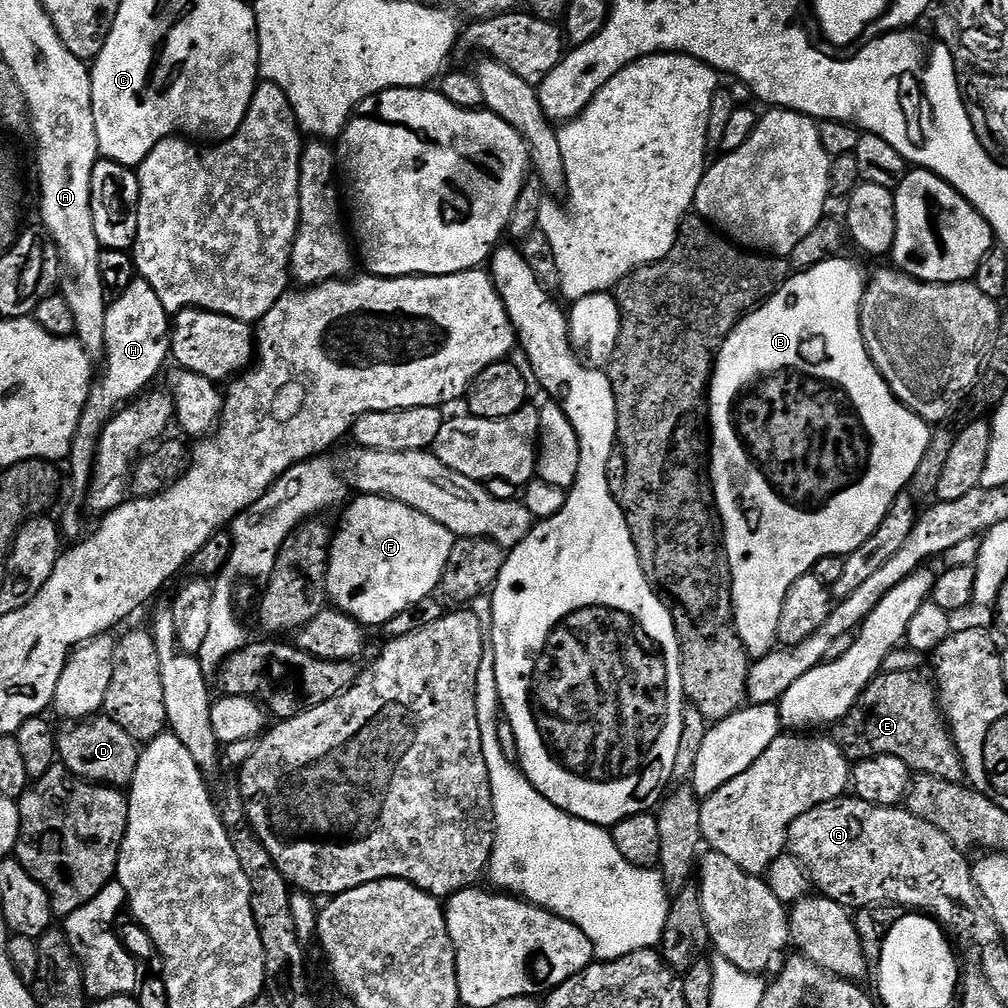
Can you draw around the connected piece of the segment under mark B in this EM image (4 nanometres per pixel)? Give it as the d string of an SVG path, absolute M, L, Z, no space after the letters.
M844 259L827 260L813 268L789 275L773 296L769 296L760 307L741 316L716 356L711 387L706 393L706 420L709 425L716 424L714 491L716 509L722 514L724 549L728 551L728 565L732 571L732 607L738 638L742 638L744 648L752 658L766 656L777 647L782 606L790 586L794 586L798 578L809 575L822 558L849 556L858 550L858 546L862 546L862 542L866 542L866 538L870 538L870 534L874 534L874 530L878 530L882 518L886 518L897 496L911 485L914 470L918 470L918 462L922 462L922 454L926 454L933 433L928 421L901 404L874 366L860 329L860 307L866 287L866 272L864 276L863 270L854 261Z

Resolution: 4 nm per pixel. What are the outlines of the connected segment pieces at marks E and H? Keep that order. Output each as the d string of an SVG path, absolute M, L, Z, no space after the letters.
M881 671L879 676L868 683L868 688L860 696L859 702L853 706L848 717L835 725L835 742L849 761L869 760L875 756L893 756L902 758L902 762L906 762L906 766L911 768L913 773L937 776L946 782L959 784L965 779L964 763L956 749L952 730L944 718L937 689L929 681L928 685L922 677L920 672L894 674Z
M137 279L130 282L130 286L122 294L122 298L111 301L106 310L106 330L104 331L104 377L93 383L86 406L82 410L82 418L78 418L78 430L72 439L72 449L66 457L66 464L72 467L72 480L80 487L80 490L87 489L88 481L92 478L92 467L98 450L98 440L106 422L115 416L125 404L136 399L149 387L148 384L156 375L165 371L170 360L170 314L162 306L158 294L154 294L154 286L150 282Z

